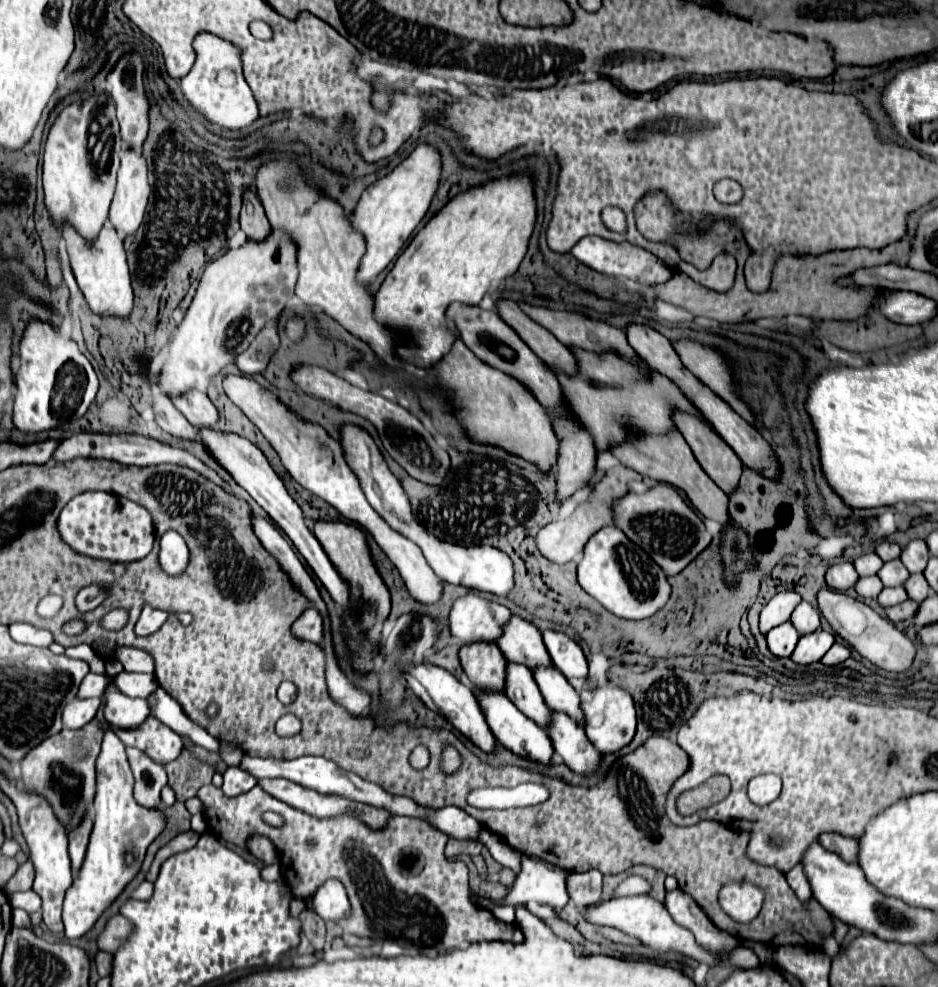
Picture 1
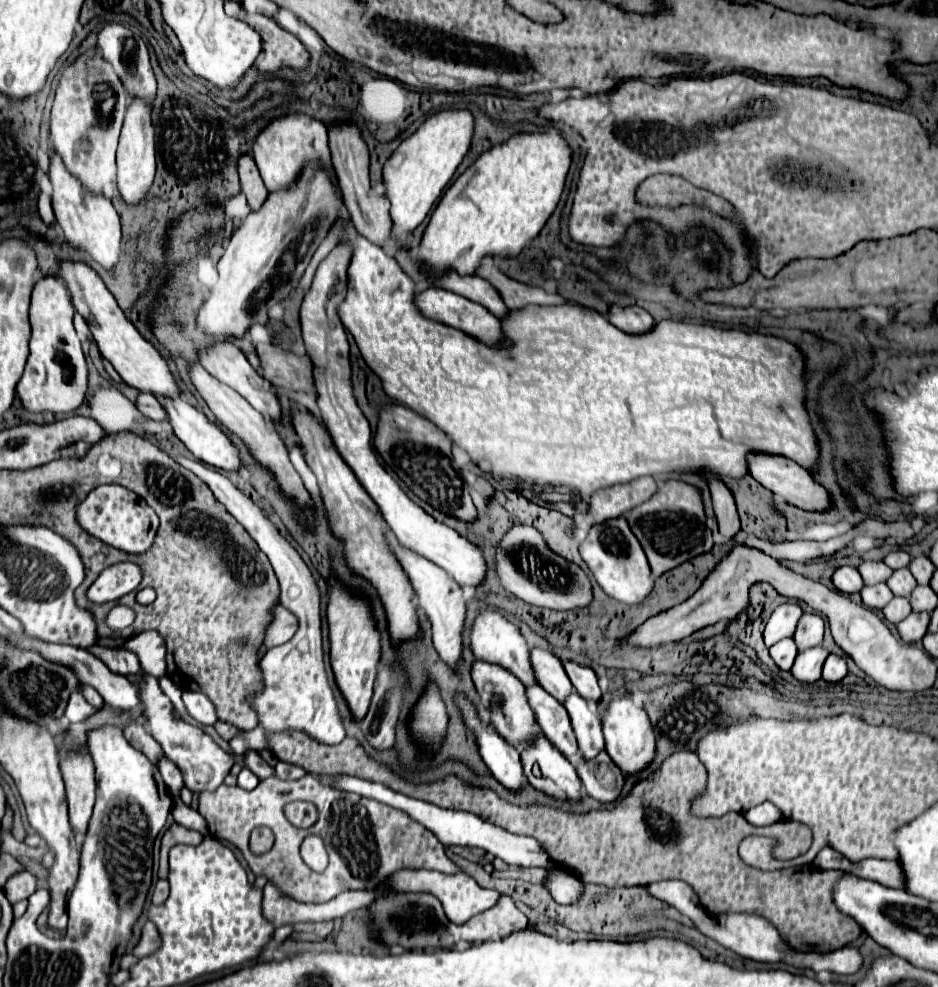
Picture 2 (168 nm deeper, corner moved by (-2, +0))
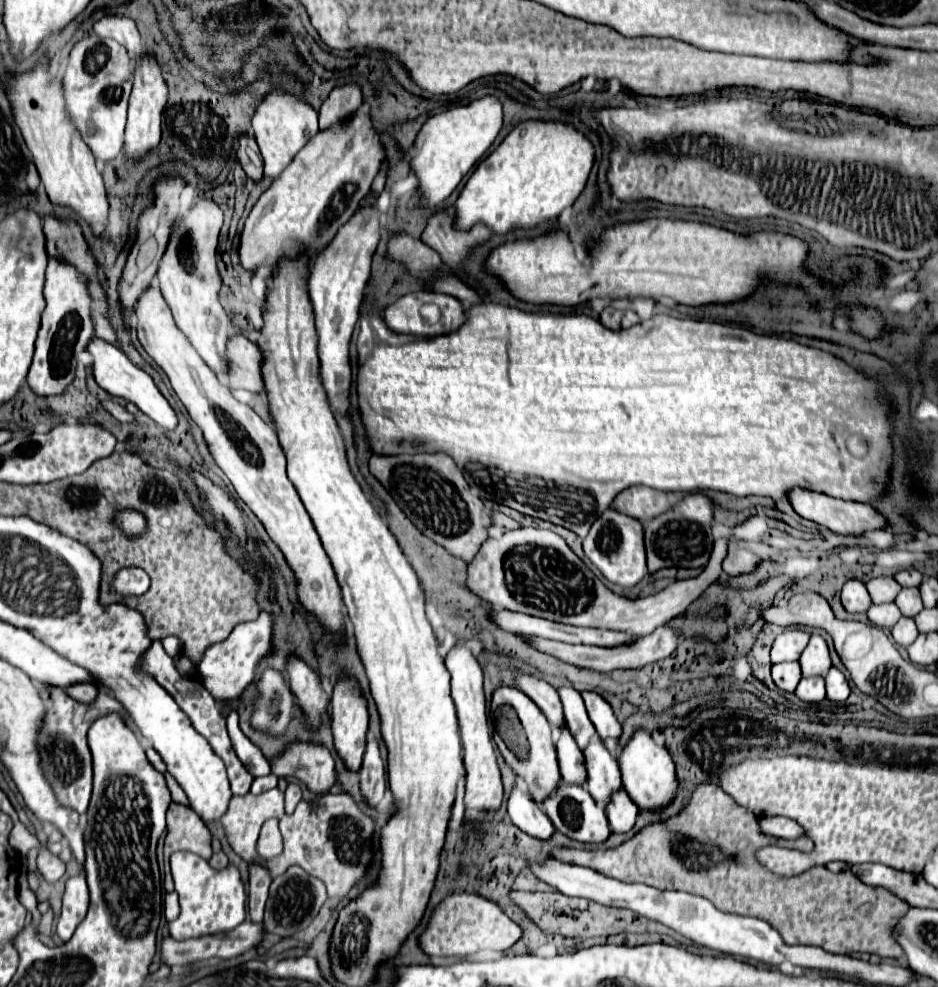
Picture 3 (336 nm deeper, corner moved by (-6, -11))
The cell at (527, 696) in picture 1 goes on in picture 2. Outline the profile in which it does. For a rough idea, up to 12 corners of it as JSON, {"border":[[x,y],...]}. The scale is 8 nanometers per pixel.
{"border":[[538,684],[526,698],[538,726],[574,756],[578,744],[564,706]]}

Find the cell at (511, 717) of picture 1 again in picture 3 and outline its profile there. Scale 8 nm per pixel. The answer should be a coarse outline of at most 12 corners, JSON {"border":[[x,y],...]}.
{"border":[[560,783],[544,801],[556,831],[578,843],[612,833],[582,785]]}

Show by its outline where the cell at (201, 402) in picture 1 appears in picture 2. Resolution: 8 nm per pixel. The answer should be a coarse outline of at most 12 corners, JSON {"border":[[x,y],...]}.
{"border":[[86,264],[62,278],[100,354],[128,386],[180,398],[168,360]]}

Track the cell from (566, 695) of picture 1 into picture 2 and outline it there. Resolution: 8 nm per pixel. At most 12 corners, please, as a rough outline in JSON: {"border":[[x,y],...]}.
{"border":[[578,692],[562,704],[584,758],[604,748],[600,718]]}

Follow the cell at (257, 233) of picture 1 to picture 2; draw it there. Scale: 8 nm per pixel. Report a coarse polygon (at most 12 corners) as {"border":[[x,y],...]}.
{"border":[[250,156],[240,158],[240,188],[252,212],[268,198]]}

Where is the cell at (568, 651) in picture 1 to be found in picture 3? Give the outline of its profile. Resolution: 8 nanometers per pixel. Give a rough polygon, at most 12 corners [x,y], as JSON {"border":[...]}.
{"border":[[584,691],[590,721],[602,741],[618,741],[622,725],[600,695]]}

